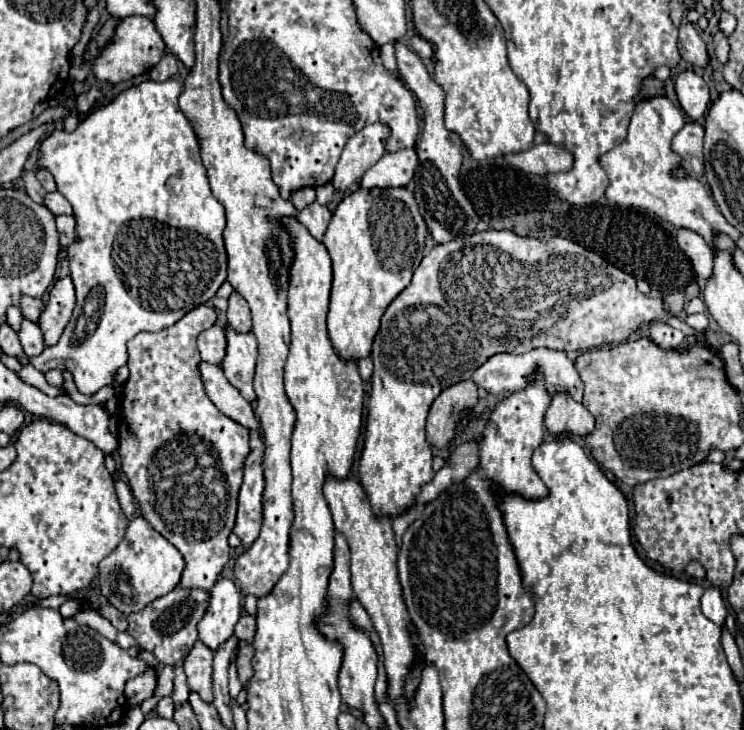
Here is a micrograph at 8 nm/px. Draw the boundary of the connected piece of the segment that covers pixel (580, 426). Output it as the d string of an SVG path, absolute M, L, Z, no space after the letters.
M554 394L552 404L546 410L544 426L554 438L562 434L586 438L594 432L594 418L582 404L574 402L568 394Z

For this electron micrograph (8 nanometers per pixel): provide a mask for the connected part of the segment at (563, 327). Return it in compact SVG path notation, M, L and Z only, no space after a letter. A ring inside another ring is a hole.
M488 230L488 232L480 232L480 234L472 234L468 238L462 238L462 246L460 246L460 238L450 240L446 244L436 244L422 258L420 266L416 268L416 272L412 276L412 282L386 308L386 312L382 316L380 330L374 338L372 354L370 354L372 360L374 360L374 374L372 374L372 380L370 380L372 390L370 390L370 398L368 398L366 438L364 438L364 450L362 450L358 474L360 474L360 482L366 490L366 494L370 498L374 514L388 514L388 516L400 514L406 506L410 506L414 502L420 488L434 478L432 452L430 452L430 444L426 442L426 430L424 430L428 410L444 388L448 388L452 384L458 384L460 380L472 378L474 370L478 366L482 366L490 356L502 354L502 352L506 352L506 354L524 354L524 352L530 352L534 348L552 348L552 350L562 350L562 352L586 352L586 350L594 350L594 348L600 348L600 346L622 344L632 334L644 332L644 328L650 322L656 322L660 318L666 318L664 302L660 298L650 298L646 294L640 294L638 288L636 288L634 276L630 276L630 274L618 270L616 266L608 264L596 252L590 252L590 250L578 246L576 242L570 242L570 240L560 238L560 236L544 242L544 240L536 240L536 238L522 238L522 236L516 236L514 232L508 232L508 230L500 230L500 232Z

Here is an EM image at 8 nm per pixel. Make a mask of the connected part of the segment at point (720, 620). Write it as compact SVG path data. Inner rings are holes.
M708 586L702 594L702 612L706 618L710 618L712 622L716 622L718 626L724 624L726 618L726 604L724 598L720 594L720 588L716 586Z

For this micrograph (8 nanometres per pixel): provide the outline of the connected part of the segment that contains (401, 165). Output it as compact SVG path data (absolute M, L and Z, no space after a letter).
M412 148L384 154L360 180L362 188L392 188L406 186L414 178L418 154Z

